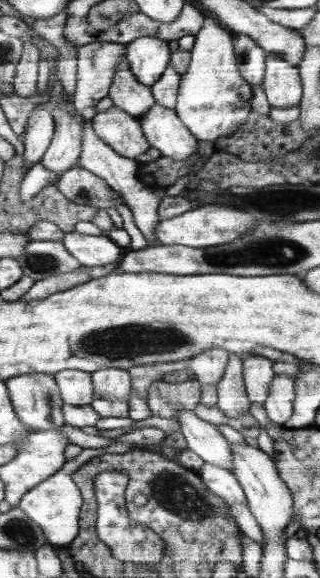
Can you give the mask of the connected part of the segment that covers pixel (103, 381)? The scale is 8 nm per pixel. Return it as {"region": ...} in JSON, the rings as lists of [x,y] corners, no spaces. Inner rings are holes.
{"region":[[[106,368],[92,373],[95,398],[128,401],[134,391],[133,379],[126,369]]]}

